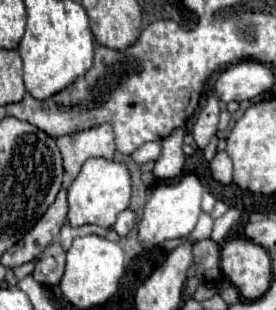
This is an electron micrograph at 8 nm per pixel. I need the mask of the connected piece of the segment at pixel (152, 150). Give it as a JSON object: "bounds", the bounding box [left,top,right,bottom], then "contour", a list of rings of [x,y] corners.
{"bounds":[130,141,160,163],"contour":[[[154,141],[154,143],[144,143],[140,149],[136,149],[130,157],[134,163],[146,163],[146,161],[154,161],[158,159],[160,155],[160,141]]]}

